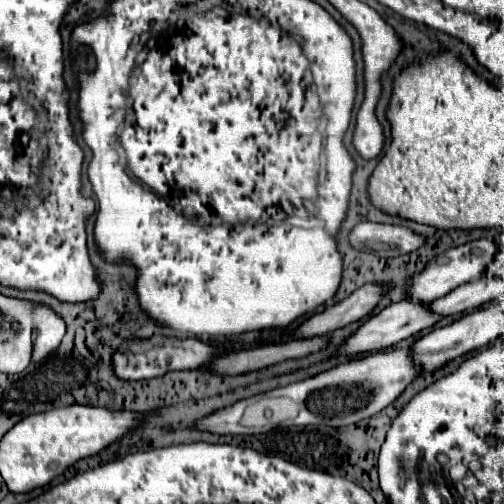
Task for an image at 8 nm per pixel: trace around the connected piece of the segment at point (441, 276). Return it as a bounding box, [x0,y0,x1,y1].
[410,239,500,303]

